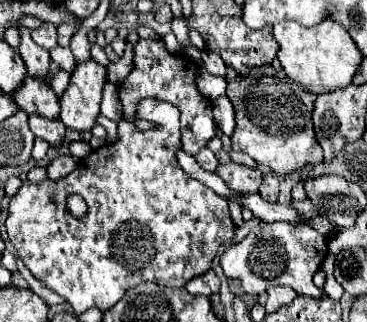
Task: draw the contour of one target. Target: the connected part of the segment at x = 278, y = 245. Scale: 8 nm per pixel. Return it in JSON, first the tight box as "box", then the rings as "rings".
{"box":[220,223,328,297],"rings":[[[262,223],[242,241],[228,247],[220,259],[224,275],[242,283],[248,295],[260,295],[276,285],[290,285],[298,295],[320,297],[324,291],[314,287],[312,275],[328,255],[326,237],[304,223]]]}

